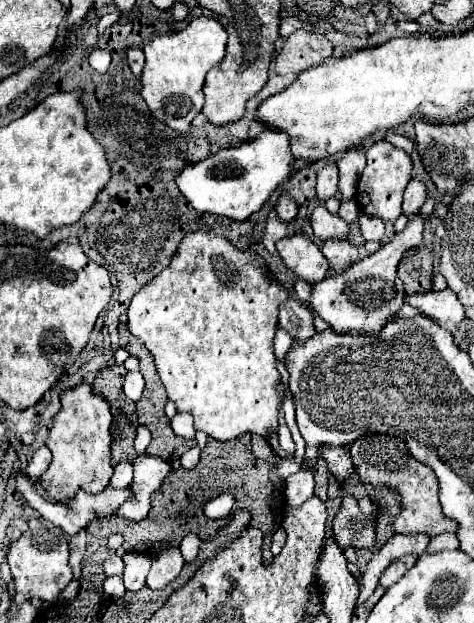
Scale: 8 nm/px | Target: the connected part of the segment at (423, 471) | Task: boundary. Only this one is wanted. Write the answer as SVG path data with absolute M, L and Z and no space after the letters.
M368 434L358 438L350 446L352 462L356 468L356 474L362 482L370 482L374 486L396 486L396 490L402 496L402 512L394 520L392 528L398 534L428 534L438 536L442 532L456 532L458 524L442 514L440 502L438 502L438 484L436 476L432 476L432 470L408 452L406 444L388 434Z

